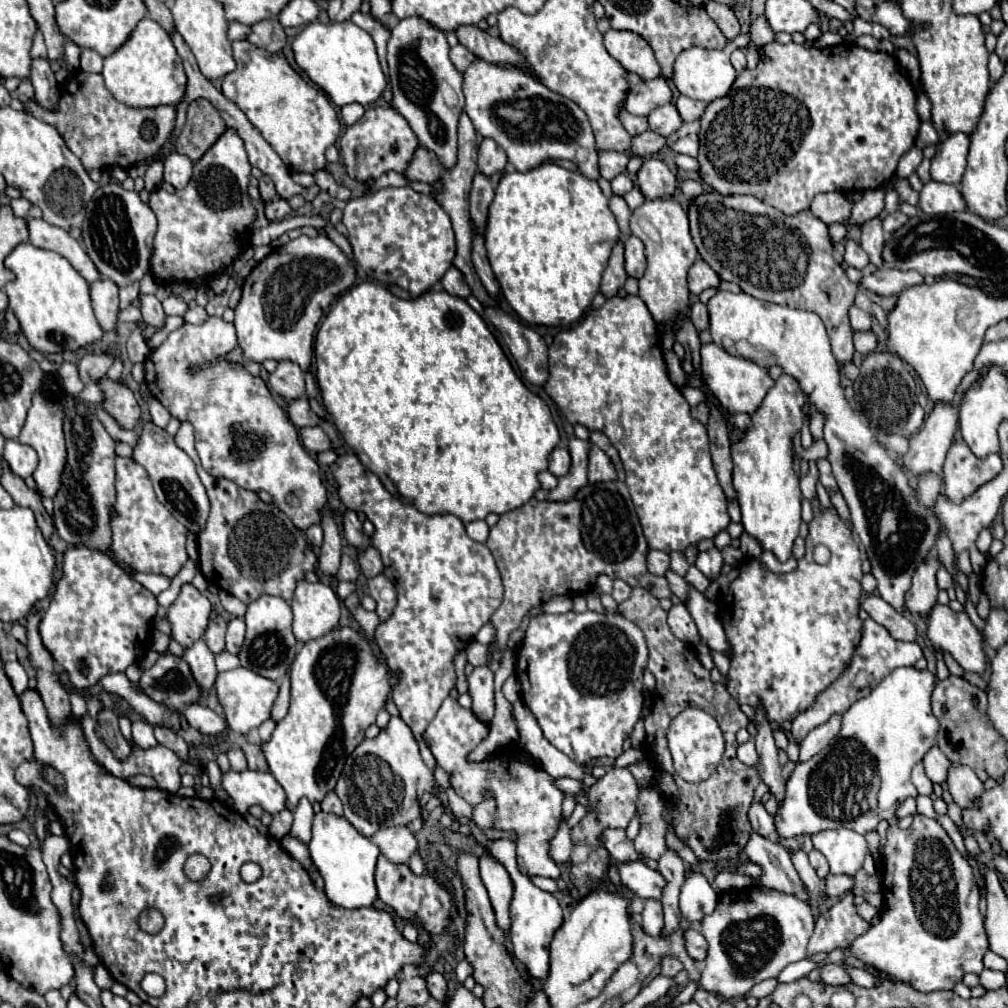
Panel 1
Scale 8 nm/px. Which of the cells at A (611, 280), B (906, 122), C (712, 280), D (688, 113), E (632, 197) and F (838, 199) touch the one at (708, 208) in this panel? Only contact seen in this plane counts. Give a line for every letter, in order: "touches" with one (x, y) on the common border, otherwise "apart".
A: apart
B: touches (759, 199)
C: touches (710, 267)
D: apart
E: apart
F: touches (818, 218)

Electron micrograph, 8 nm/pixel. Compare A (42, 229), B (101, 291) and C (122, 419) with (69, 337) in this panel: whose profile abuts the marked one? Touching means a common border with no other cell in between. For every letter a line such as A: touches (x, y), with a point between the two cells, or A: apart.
A: touches (61, 255)
B: touches (93, 308)
C: apart

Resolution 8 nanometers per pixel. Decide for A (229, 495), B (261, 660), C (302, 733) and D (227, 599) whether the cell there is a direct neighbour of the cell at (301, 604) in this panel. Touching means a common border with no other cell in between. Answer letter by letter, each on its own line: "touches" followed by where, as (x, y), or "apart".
A: touches (295, 588)
B: touches (291, 624)
C: touches (321, 636)
D: apart

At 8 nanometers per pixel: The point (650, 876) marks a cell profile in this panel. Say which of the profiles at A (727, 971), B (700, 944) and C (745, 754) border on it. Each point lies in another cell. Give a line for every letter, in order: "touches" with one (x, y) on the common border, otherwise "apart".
A: apart
B: apart
C: apart

